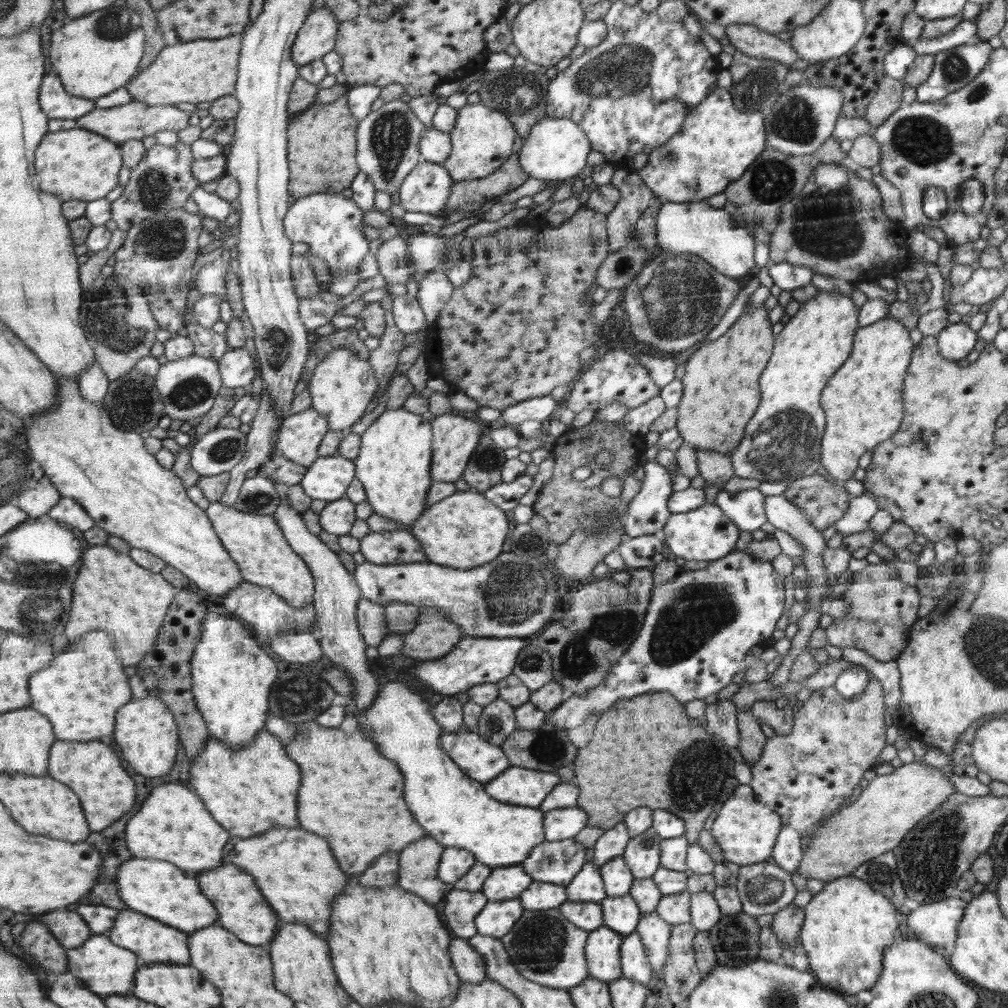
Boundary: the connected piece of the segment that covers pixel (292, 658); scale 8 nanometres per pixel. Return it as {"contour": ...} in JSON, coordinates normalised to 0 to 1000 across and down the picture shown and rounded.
{"contour":[[[313,624],[280,629],[267,635],[267,640],[272,649],[287,658],[310,659],[320,651],[320,642]]]}

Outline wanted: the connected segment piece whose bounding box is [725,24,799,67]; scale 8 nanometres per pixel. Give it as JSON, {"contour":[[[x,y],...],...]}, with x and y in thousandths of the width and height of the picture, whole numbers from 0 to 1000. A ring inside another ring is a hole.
{"contour":[[[726,24],[720,26],[719,34],[724,38],[724,44],[742,56],[764,58],[780,66],[784,66],[793,58],[793,53],[783,42],[748,25]]]}

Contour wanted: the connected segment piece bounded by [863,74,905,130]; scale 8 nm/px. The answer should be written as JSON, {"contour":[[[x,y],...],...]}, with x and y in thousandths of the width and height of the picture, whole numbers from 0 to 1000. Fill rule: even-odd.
{"contour":[[[879,73],[873,78],[868,97],[856,115],[867,129],[897,102],[895,97],[897,85],[896,79],[887,78]]]}

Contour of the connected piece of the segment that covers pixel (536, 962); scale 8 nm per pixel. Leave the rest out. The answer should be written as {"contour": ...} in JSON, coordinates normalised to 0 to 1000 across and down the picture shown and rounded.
{"contour":[[[546,901],[539,904],[521,903],[508,924],[495,933],[499,935],[500,941],[504,940],[504,944],[508,944],[508,952],[512,952],[511,959],[516,960],[524,972],[565,982],[583,970],[579,950],[583,928],[583,923],[567,917],[555,901]]]}

